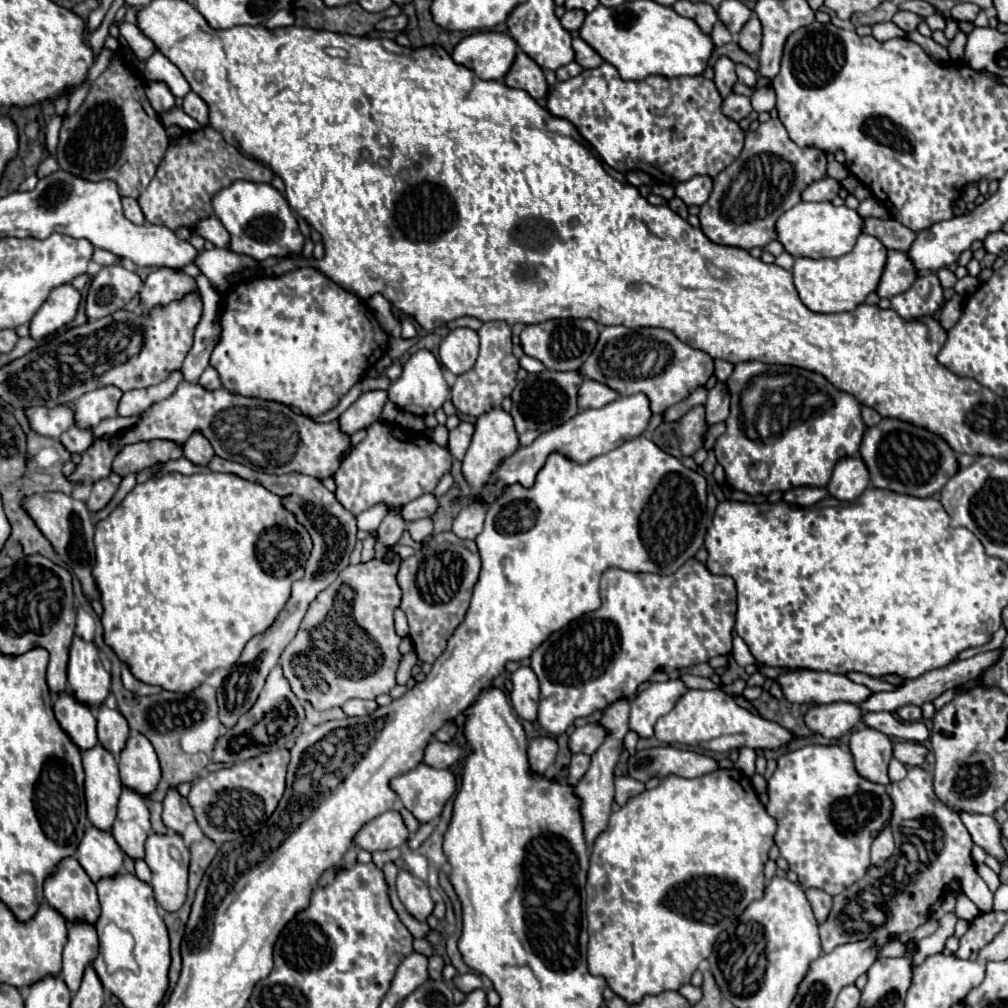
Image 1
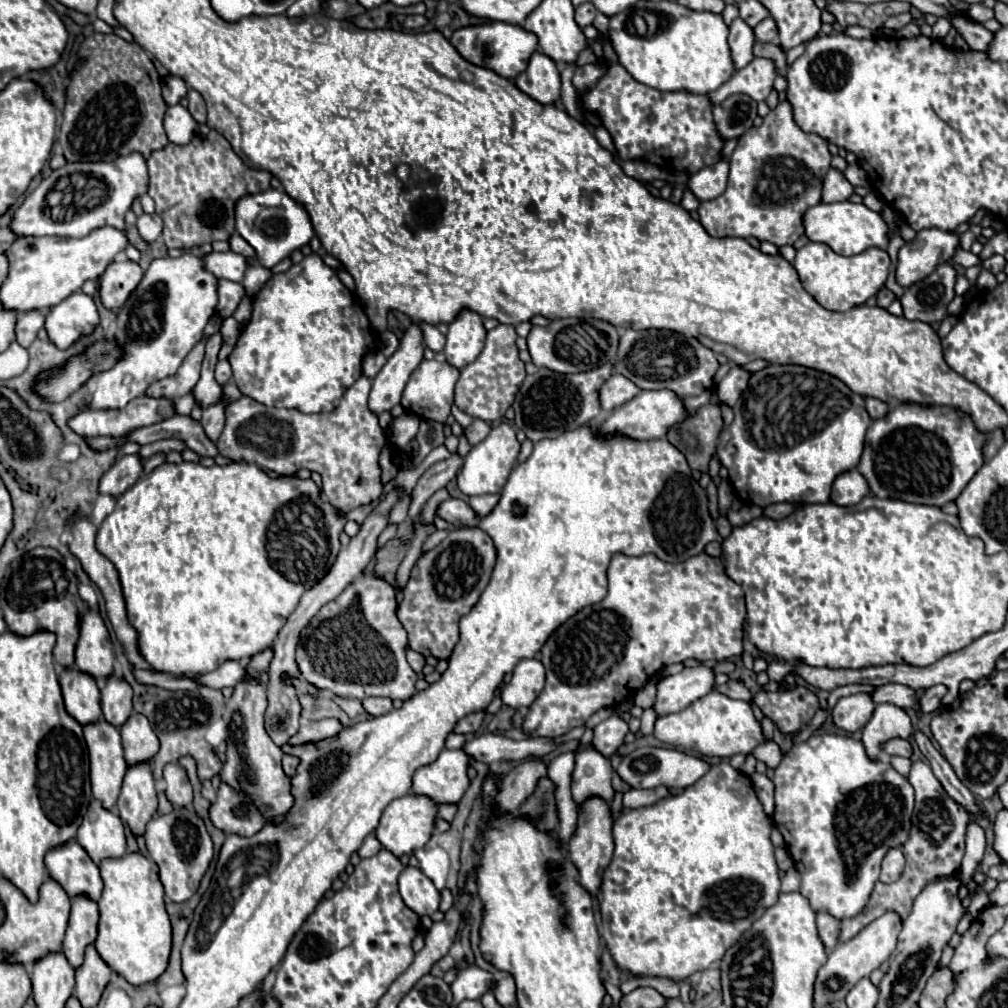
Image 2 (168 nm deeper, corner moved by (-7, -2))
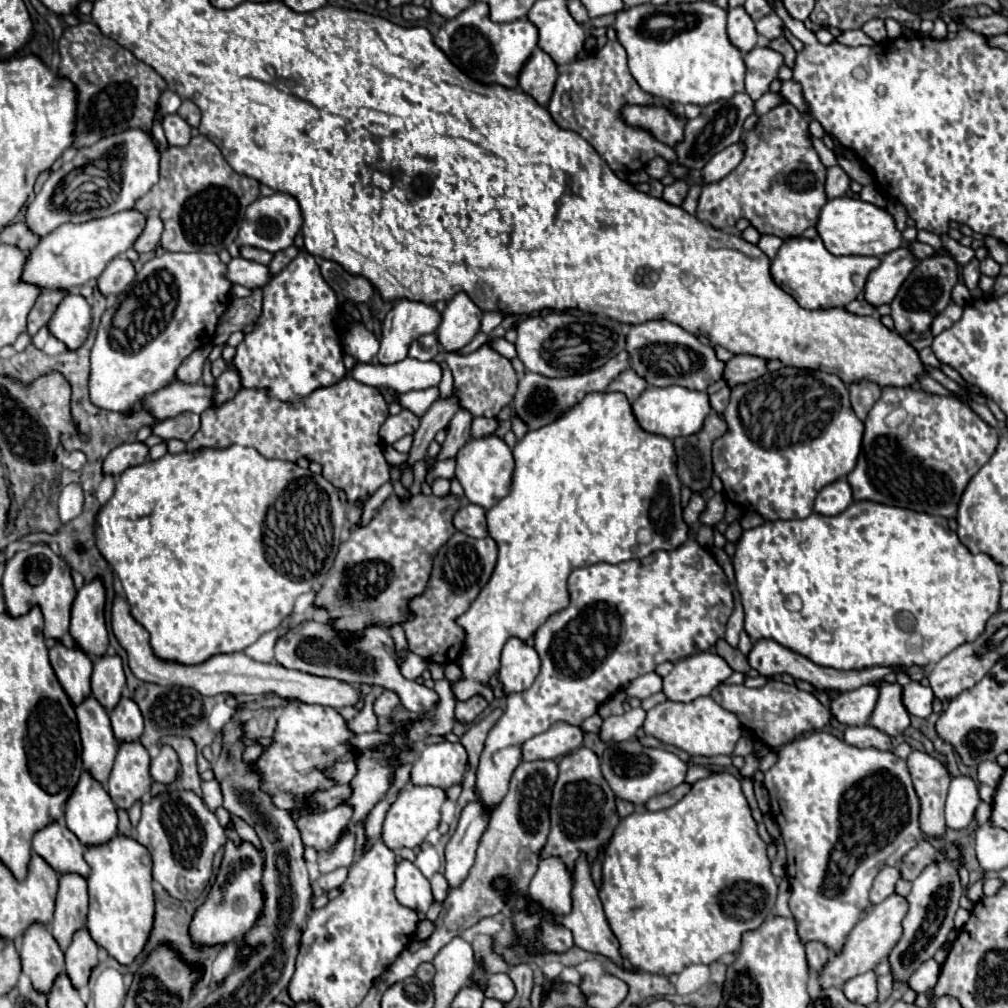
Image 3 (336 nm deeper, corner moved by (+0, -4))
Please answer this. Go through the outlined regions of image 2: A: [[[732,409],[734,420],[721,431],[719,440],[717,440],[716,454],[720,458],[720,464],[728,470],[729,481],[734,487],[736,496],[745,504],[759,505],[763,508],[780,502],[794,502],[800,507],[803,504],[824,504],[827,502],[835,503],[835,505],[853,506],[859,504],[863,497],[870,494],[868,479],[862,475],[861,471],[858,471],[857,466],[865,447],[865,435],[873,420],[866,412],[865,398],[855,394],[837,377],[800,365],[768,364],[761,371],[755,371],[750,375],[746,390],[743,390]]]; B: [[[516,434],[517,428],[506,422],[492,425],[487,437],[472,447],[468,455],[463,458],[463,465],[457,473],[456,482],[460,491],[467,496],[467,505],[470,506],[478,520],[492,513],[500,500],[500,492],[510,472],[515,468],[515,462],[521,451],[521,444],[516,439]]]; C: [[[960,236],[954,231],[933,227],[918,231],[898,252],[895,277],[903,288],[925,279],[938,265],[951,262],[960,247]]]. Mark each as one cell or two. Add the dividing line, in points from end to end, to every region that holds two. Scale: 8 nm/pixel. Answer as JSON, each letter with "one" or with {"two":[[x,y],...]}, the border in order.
{"A":{"two":[[856,468],[844,470],[834,479],[830,488],[829,501]]},"B":{"two":[[499,492],[477,494],[468,499]]},"C":"one"}

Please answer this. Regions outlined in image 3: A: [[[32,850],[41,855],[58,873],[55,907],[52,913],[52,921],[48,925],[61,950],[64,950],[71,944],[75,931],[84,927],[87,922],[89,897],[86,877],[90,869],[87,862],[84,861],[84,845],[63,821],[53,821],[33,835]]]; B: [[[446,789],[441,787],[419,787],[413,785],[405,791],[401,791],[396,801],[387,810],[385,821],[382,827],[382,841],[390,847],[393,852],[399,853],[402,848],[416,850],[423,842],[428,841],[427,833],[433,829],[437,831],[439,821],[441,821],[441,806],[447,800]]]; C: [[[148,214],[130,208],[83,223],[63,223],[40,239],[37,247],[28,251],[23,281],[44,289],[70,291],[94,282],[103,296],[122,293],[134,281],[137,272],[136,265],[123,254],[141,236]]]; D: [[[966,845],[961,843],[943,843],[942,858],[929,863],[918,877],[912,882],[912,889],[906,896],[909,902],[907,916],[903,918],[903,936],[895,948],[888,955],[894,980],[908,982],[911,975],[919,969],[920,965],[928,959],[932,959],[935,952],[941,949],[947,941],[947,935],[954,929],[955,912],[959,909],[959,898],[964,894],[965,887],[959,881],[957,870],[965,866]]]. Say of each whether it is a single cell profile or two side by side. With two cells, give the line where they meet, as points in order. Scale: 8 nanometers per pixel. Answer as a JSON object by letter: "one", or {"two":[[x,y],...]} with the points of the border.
{"A":{"two":[[58,874],[60,872],[76,872],[85,878]]},"B":"one","C":{"two":[[122,255],[115,256],[93,281]]},"D":"one"}

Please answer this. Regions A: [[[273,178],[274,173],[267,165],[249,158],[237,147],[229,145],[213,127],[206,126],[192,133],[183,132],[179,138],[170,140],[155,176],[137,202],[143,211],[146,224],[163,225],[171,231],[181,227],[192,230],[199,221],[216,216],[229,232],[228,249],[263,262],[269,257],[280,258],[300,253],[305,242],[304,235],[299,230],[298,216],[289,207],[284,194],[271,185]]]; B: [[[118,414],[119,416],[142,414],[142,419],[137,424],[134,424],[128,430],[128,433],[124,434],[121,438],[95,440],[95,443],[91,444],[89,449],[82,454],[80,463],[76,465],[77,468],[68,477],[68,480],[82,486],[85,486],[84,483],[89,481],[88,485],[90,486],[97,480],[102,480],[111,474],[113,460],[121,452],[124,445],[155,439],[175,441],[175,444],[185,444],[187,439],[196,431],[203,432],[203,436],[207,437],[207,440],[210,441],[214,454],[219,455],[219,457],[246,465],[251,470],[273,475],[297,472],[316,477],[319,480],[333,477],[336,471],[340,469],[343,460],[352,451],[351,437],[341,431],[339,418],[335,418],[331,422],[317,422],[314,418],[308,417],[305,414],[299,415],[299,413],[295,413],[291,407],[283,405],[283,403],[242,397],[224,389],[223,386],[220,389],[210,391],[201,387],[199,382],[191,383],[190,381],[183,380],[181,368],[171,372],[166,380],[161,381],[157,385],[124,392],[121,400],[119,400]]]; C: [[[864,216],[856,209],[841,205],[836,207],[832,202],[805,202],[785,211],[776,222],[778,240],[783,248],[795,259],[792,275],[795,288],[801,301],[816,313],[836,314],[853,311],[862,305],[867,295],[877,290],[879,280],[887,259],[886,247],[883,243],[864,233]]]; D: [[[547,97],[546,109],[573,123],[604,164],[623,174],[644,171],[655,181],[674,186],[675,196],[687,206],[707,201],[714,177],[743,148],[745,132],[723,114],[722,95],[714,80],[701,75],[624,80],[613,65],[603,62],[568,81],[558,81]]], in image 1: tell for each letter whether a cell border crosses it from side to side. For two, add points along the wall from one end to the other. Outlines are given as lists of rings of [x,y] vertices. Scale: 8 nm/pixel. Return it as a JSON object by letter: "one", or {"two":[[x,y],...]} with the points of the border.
{"A":{"two":[[270,184],[235,180],[212,197],[215,215]]},"B":{"two":[[182,379],[168,397],[155,402],[142,414]]},"C":{"two":[[863,231],[856,239],[850,251],[840,256],[819,258],[796,256],[794,258]]},"D":{"two":[[713,178],[708,175],[696,175],[673,185]]}}

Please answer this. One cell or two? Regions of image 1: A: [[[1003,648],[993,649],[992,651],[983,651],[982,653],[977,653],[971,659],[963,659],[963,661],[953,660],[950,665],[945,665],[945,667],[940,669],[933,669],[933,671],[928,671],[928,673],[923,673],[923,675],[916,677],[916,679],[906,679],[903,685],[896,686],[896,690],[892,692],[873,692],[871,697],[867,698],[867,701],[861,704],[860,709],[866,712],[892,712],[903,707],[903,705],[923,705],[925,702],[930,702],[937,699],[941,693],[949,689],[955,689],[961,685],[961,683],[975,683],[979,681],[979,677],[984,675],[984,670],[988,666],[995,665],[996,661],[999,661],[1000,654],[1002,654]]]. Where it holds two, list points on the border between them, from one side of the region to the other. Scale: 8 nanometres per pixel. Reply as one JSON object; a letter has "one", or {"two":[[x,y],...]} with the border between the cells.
{"A":"one"}

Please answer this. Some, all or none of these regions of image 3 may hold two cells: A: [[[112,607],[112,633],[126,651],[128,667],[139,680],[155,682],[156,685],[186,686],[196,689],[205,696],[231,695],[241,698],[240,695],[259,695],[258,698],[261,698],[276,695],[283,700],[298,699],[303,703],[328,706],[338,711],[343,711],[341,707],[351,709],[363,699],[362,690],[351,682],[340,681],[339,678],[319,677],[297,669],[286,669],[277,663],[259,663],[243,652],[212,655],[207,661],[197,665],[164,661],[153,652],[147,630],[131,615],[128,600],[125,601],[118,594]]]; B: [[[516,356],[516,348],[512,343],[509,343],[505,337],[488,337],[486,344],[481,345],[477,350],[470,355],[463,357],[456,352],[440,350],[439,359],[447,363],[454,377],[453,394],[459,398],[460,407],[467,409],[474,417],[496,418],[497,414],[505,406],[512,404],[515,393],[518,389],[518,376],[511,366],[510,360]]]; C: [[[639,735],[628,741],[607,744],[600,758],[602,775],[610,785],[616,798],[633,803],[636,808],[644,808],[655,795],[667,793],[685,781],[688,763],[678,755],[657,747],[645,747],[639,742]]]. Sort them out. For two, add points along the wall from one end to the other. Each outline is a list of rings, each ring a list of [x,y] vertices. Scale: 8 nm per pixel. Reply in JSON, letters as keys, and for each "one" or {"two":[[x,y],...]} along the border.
{"A":"one","B":{"two":[[486,344],[498,352],[509,360]]},"C":"one"}

